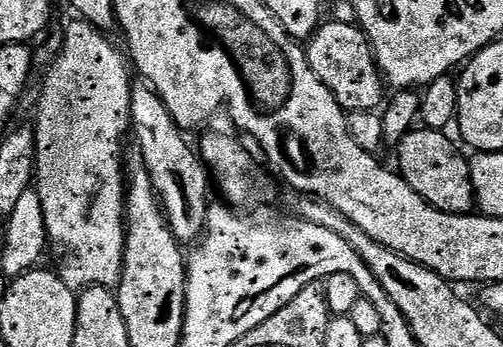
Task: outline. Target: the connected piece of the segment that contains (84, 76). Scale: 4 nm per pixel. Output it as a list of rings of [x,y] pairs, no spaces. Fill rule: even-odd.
[[[74,21],[66,31],[62,56],[46,79],[42,104],[38,107],[36,188],[43,201],[49,238],[74,254],[78,279],[82,285],[114,289],[122,280],[122,262],[126,256],[128,187],[124,182],[124,171],[122,175],[122,138],[131,130],[132,76],[124,55],[122,60],[121,53],[106,39],[109,38],[103,32],[85,21]]]

